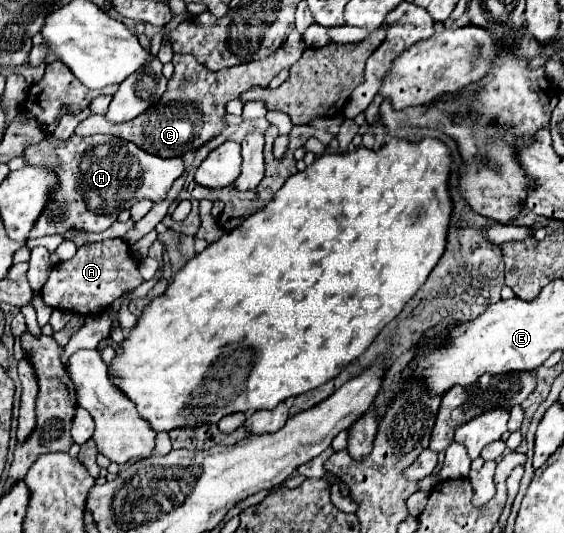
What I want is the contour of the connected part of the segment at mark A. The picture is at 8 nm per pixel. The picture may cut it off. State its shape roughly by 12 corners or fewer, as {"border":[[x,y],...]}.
{"border":[[117,237],[83,245],[41,289],[51,309],[97,315],[143,277]]}

